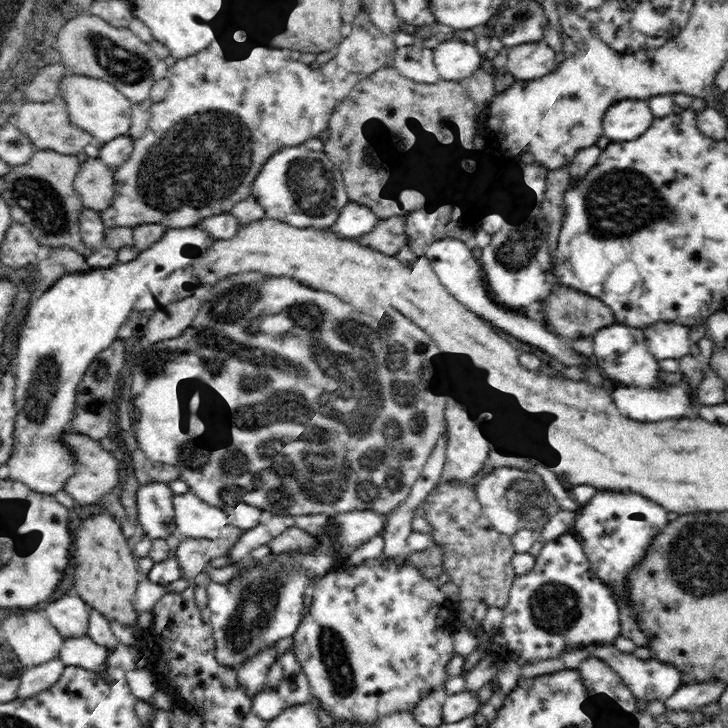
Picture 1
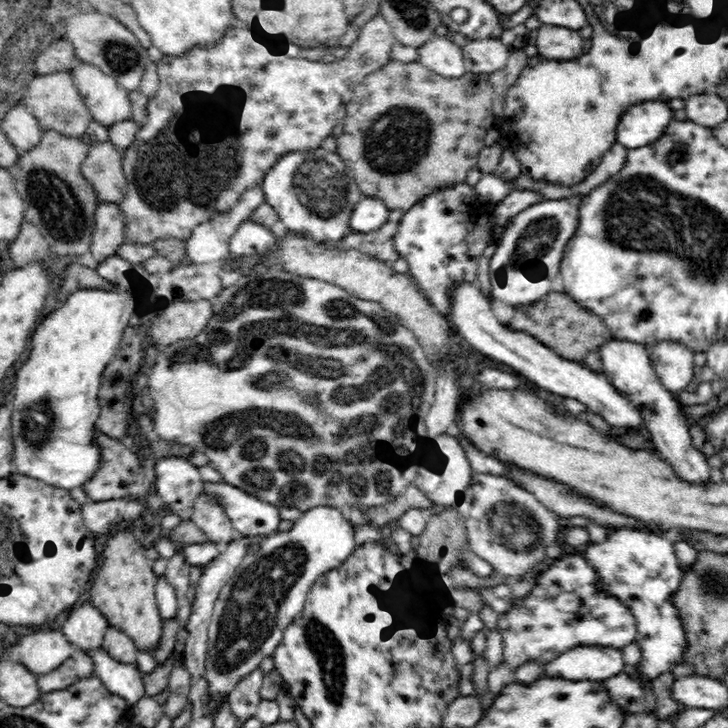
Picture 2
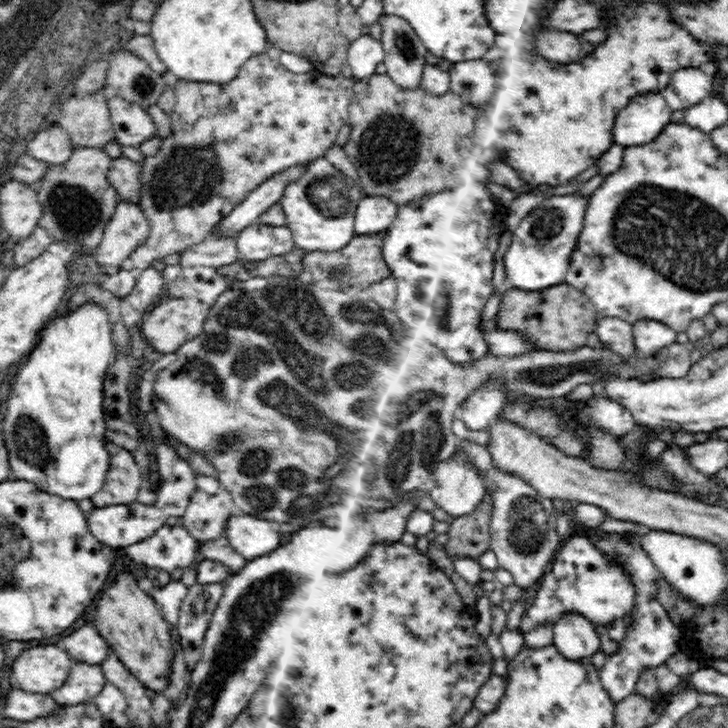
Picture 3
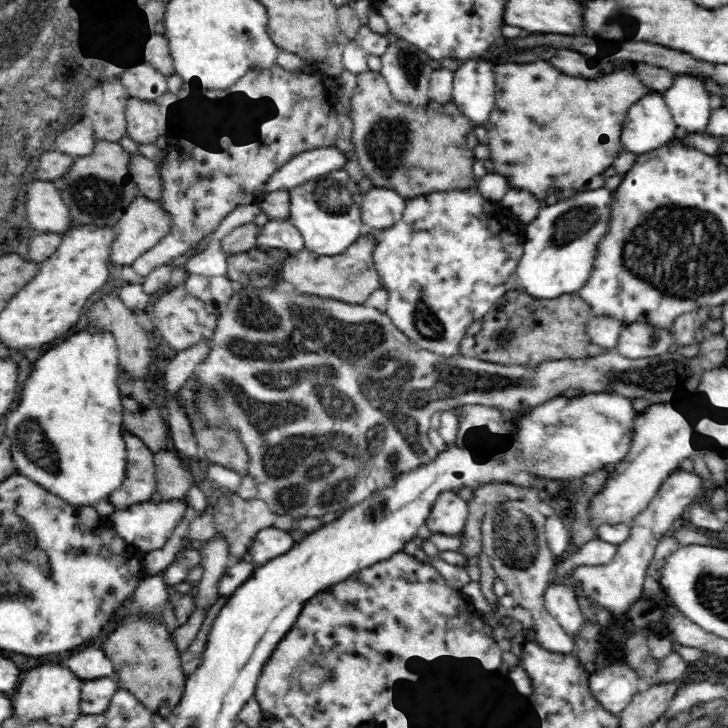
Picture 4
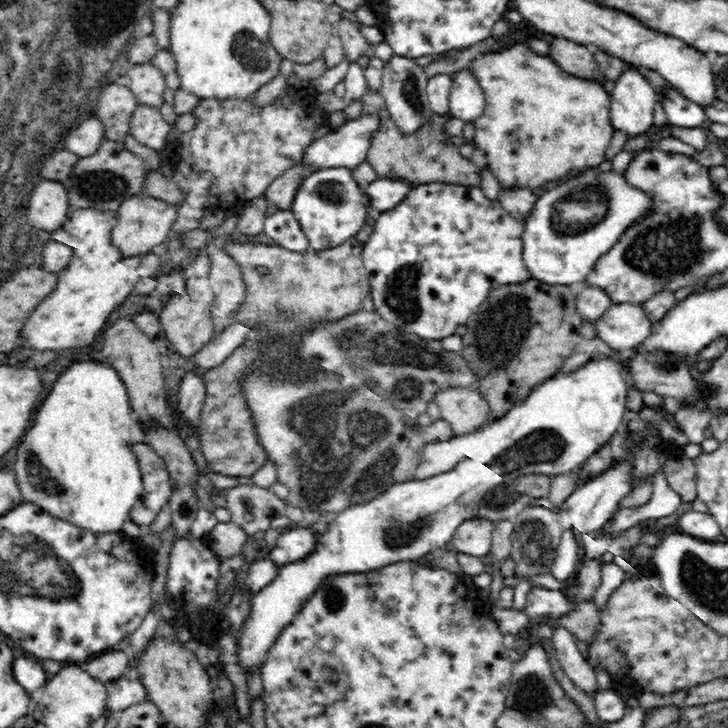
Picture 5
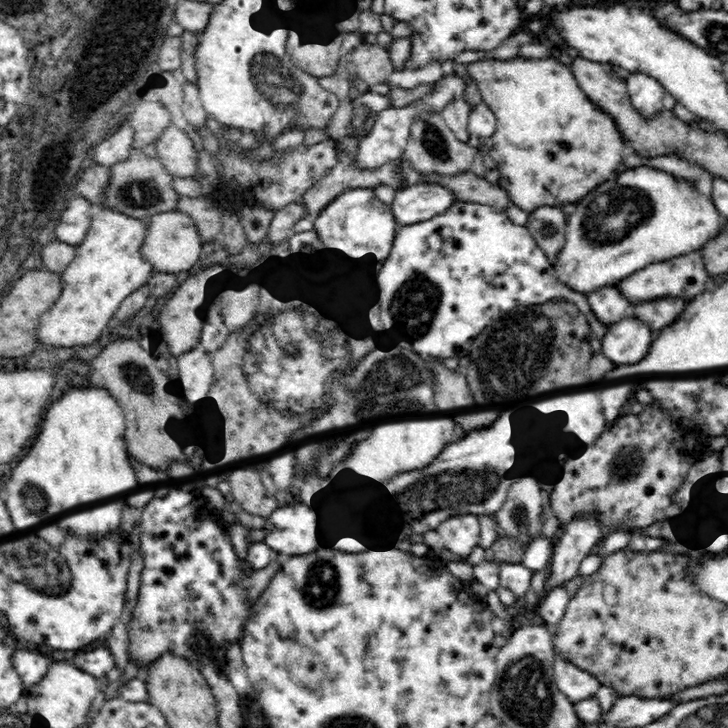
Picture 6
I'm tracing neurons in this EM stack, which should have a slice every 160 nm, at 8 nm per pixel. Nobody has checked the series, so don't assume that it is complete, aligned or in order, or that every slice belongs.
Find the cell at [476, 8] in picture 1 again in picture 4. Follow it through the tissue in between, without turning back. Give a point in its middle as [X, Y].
[530, 7]

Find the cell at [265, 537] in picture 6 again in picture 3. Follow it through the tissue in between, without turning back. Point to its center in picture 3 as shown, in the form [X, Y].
[252, 537]

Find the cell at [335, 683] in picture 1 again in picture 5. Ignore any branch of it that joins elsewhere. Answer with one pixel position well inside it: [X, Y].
[427, 669]

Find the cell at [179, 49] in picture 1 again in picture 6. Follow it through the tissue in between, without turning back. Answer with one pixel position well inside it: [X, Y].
[246, 80]

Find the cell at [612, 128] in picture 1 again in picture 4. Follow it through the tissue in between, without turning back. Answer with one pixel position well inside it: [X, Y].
[649, 126]

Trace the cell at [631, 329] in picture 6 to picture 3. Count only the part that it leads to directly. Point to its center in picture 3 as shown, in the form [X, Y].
[649, 337]

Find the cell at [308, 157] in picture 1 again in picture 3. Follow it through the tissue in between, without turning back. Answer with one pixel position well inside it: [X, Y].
[320, 207]

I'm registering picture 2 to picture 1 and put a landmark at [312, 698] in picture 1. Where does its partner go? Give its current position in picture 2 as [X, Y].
[306, 696]

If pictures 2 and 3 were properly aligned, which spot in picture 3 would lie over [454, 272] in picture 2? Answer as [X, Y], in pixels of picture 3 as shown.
[455, 263]

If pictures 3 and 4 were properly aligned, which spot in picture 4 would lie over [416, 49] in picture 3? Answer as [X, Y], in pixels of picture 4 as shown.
[413, 40]

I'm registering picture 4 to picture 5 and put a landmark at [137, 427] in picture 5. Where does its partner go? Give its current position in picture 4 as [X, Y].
[133, 416]

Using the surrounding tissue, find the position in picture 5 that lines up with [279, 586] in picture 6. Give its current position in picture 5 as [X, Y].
[292, 601]

